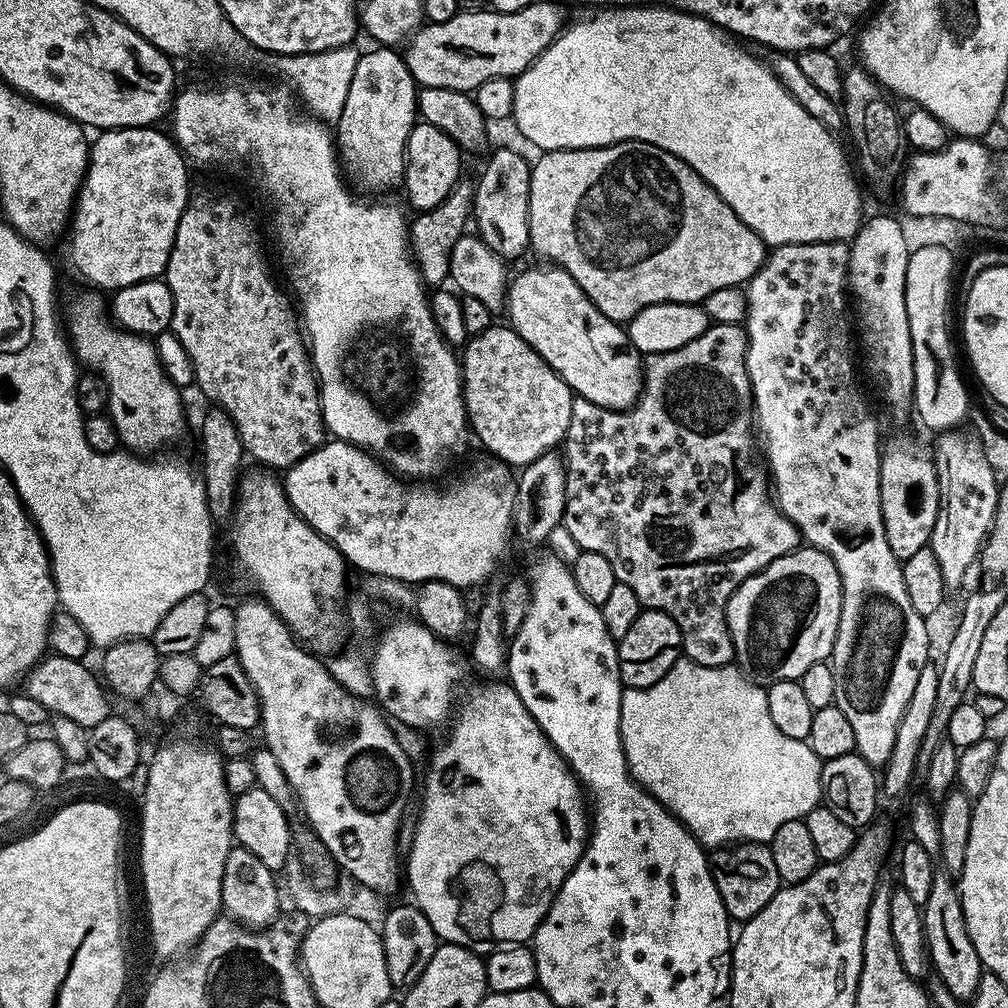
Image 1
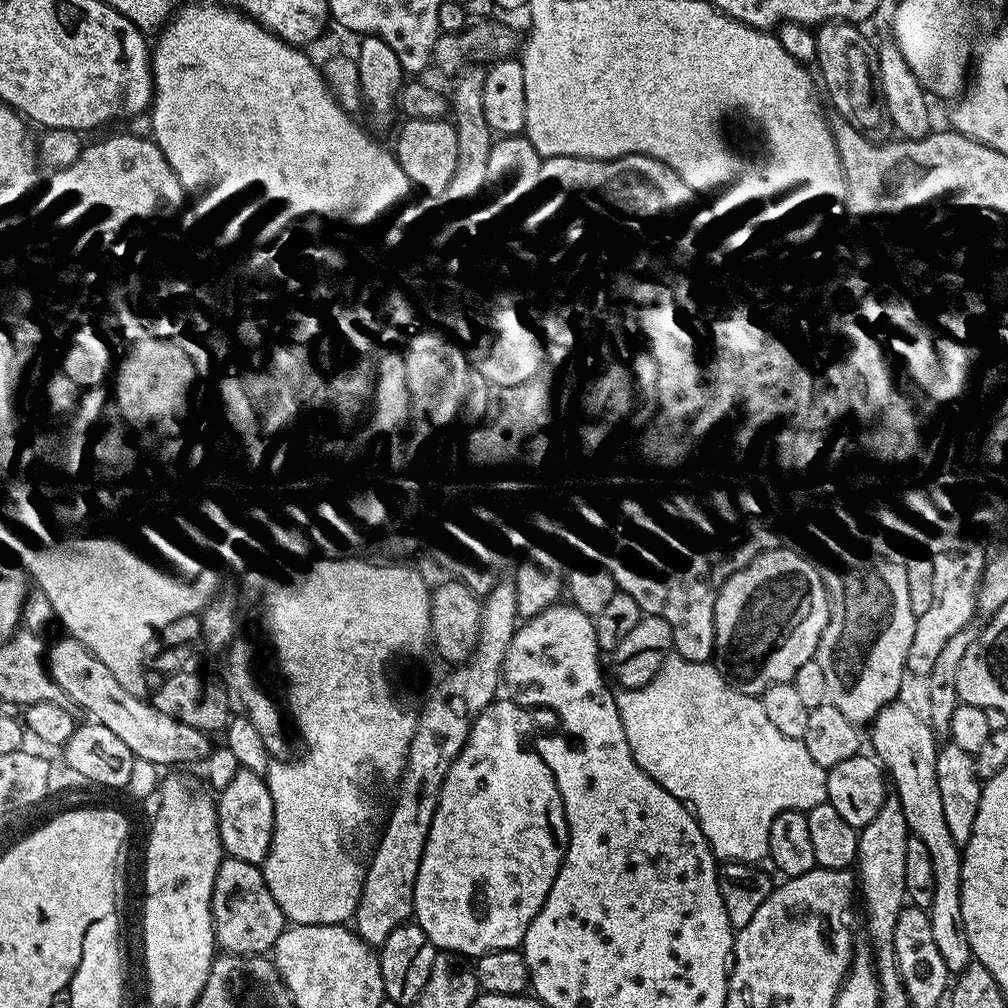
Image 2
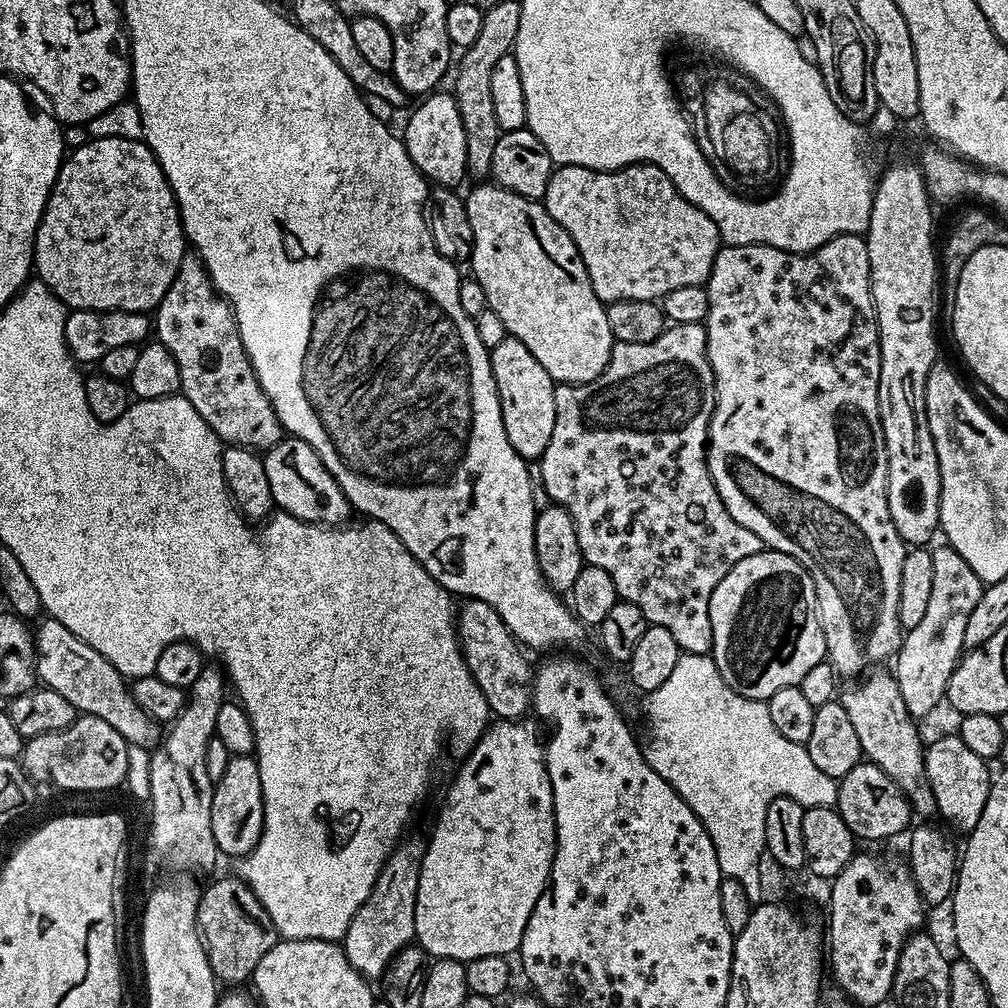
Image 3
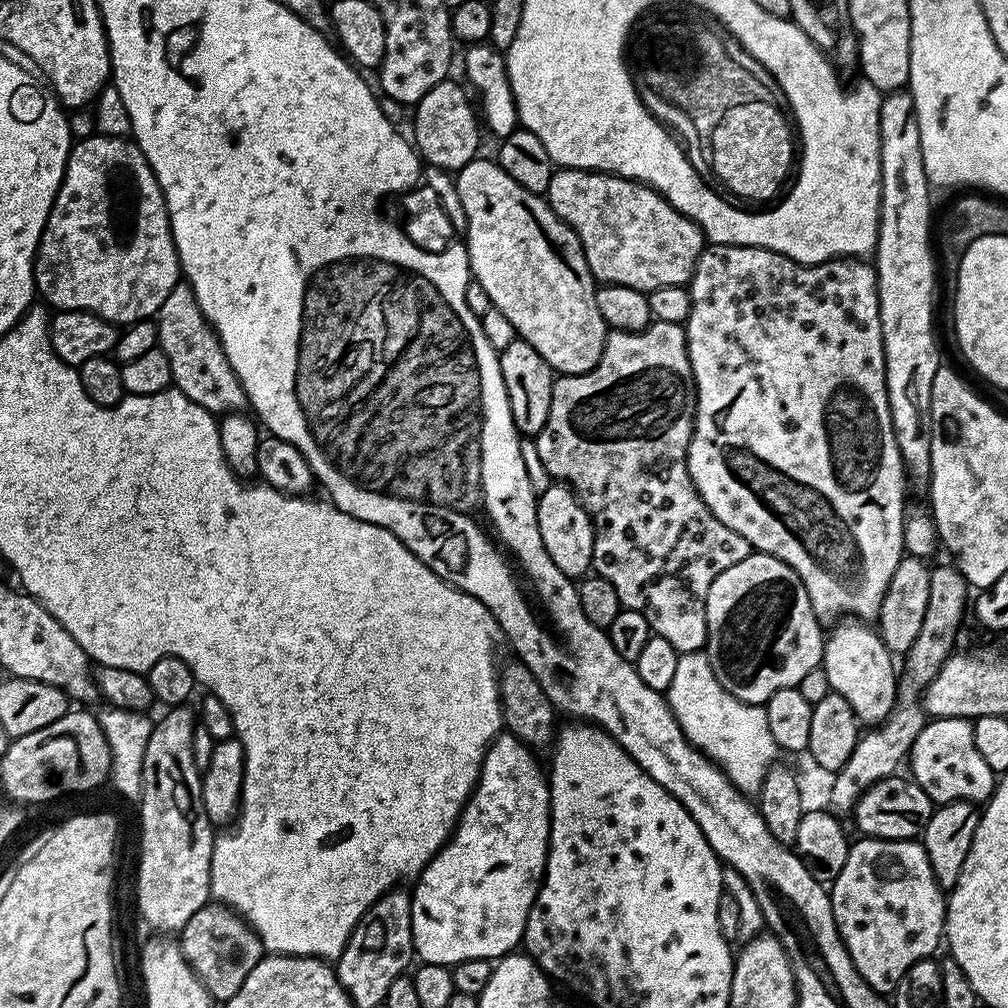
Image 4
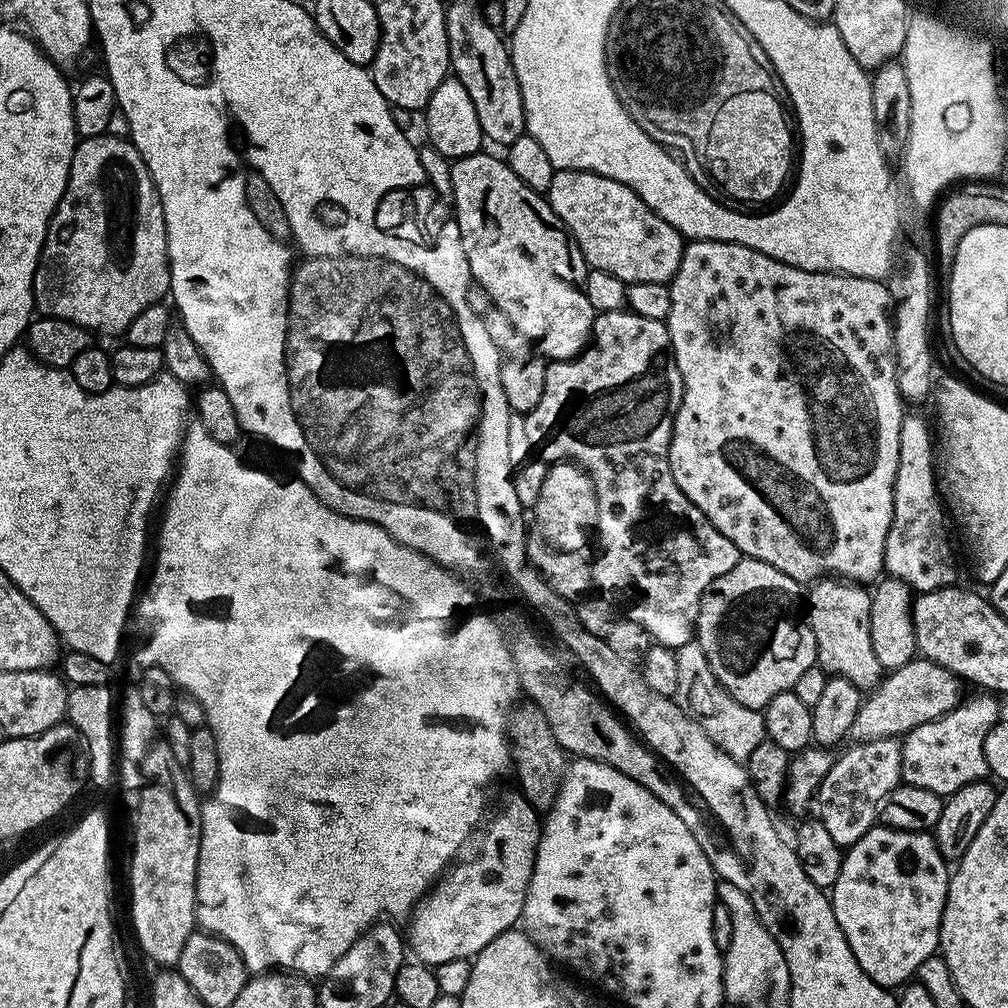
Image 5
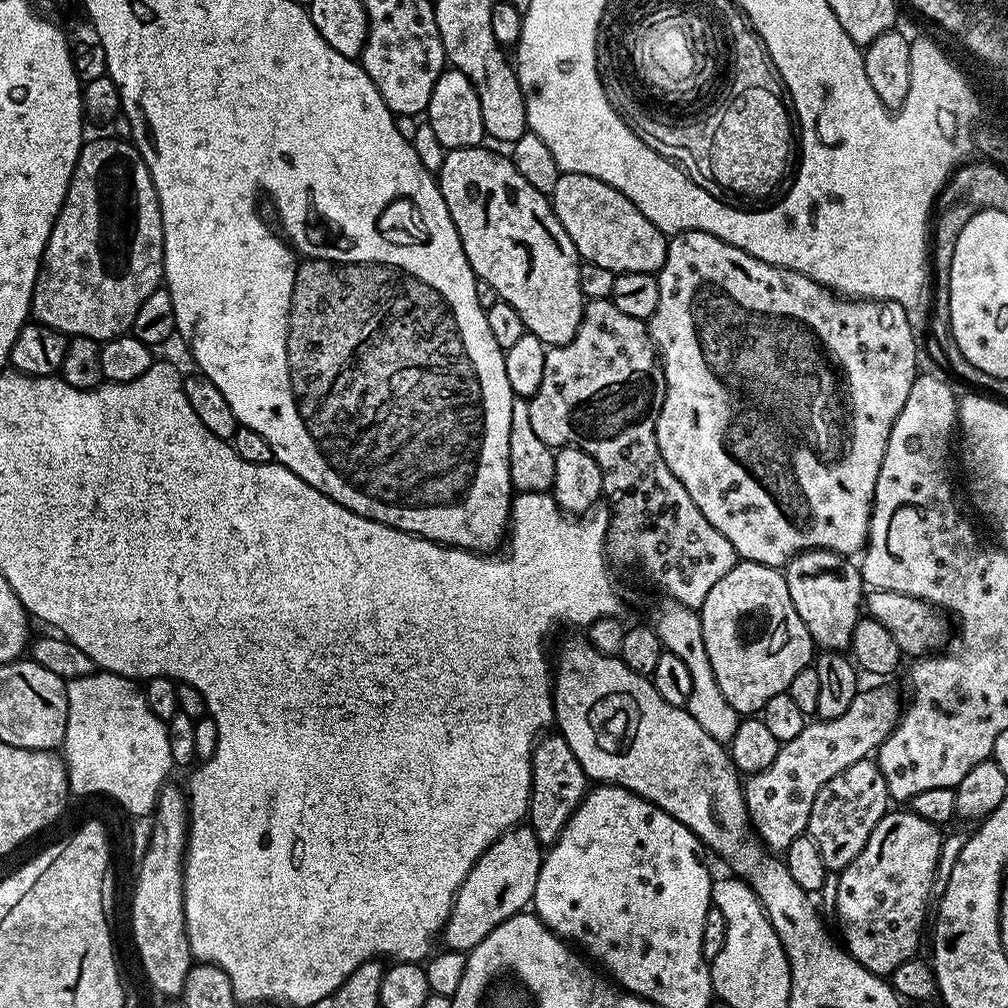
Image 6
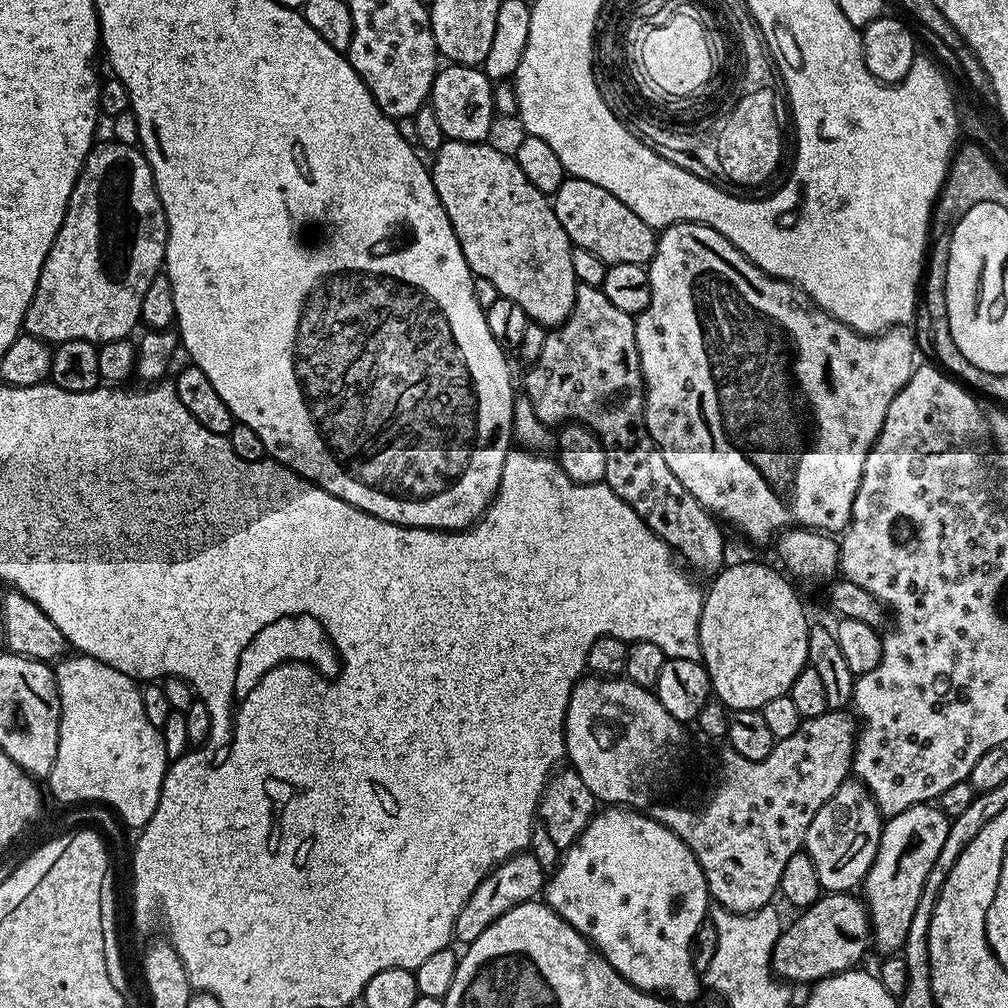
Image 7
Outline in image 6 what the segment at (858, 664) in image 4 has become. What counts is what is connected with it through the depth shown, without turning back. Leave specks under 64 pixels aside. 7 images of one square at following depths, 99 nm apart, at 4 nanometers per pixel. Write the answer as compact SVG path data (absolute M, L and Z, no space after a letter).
M811 548L789 560L783 573L790 590L790 602L794 602L794 610L798 610L798 618L802 618L813 645L829 652L847 649L854 626L862 619L862 605L866 600L866 585L859 567L837 552Z

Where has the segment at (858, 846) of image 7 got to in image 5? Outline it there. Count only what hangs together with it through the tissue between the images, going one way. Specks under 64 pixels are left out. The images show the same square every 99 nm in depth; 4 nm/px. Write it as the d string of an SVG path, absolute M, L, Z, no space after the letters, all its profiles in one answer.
M897 737L862 740L851 746L853 748L833 759L814 797L814 812L816 808L820 825L842 850L851 848L862 834L871 830L877 823L884 799L902 783L902 743Z

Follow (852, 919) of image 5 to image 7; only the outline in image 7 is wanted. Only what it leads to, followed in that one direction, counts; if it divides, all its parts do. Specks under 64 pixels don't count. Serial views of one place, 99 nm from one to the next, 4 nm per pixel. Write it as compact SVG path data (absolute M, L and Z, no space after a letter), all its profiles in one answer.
M935 803L915 804L898 814L887 817L883 821L880 830L880 841L878 842L878 854L870 866L870 870L865 874L862 881L862 899L867 907L870 917L870 930L874 935L874 944L880 948L885 948L885 953L896 954L904 947L907 940L907 932L910 930L915 908L919 899L922 898L924 883L942 850L942 842L946 842L948 825L950 823L949 813L944 813L942 809L935 808Z

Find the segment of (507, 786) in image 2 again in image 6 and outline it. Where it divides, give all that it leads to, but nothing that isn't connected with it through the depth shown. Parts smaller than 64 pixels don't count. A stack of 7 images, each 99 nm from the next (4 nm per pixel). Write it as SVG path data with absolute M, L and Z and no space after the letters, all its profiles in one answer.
M517 826L503 832L478 858L456 891L456 901L444 923L442 940L448 943L445 945L451 951L467 954L506 918L525 911L532 904L541 863L542 845L531 827Z

